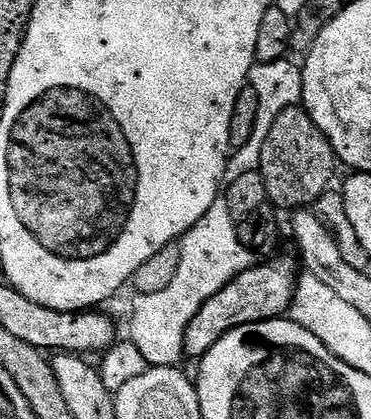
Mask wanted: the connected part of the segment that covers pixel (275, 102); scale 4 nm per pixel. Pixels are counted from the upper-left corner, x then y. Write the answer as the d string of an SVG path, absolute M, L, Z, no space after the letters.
M283 58L270 63L255 63L249 71L247 85L256 91L259 99L259 109L256 110L256 126L253 127L252 137L244 146L235 149L229 162L226 164L224 178L221 179L221 189L232 186L241 175L254 173L260 170L260 156L263 154L264 142L276 118L286 109L297 107L303 96L303 74L301 67L292 63L288 58Z

